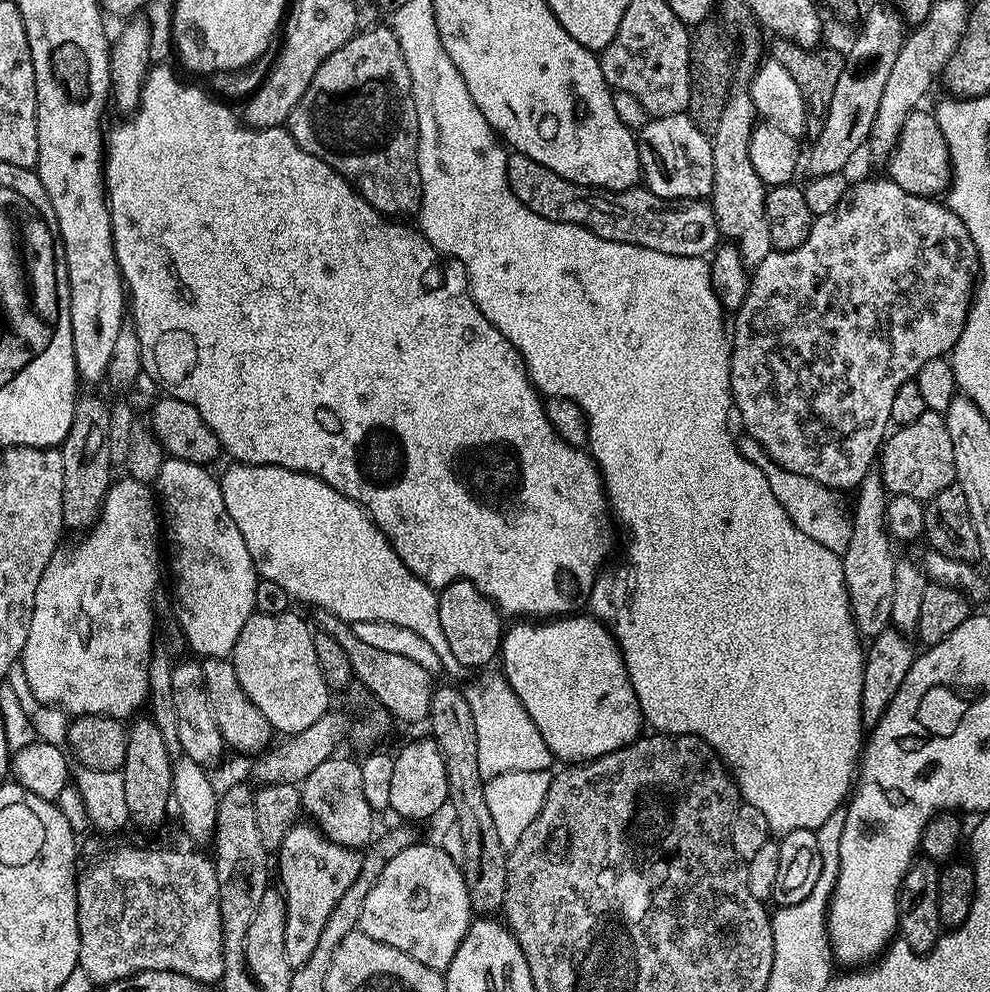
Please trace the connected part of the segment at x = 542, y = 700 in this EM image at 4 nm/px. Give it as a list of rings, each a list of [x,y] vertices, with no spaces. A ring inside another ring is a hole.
[[[573,614],[559,618],[548,618],[543,622],[516,622],[513,624],[516,625],[509,632],[507,629],[503,633],[498,653],[498,664],[501,664],[499,667],[502,669],[503,676],[508,679],[508,685],[512,687],[514,694],[522,702],[526,714],[530,714],[534,726],[538,726],[538,734],[542,734],[546,746],[552,751],[552,755],[557,761],[565,760],[563,763],[568,766],[583,764],[589,760],[597,760],[598,757],[610,754],[619,748],[625,748],[627,744],[632,744],[635,740],[640,739],[642,735],[642,729],[640,729],[640,724],[642,725],[640,703],[634,694],[634,686],[628,677],[620,648],[616,645],[616,639],[599,620],[588,614]]]

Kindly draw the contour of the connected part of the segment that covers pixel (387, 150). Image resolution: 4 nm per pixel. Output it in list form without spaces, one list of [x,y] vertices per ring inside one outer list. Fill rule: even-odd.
[[[384,30],[384,32],[359,31],[338,50],[334,50],[334,54],[330,54],[330,58],[326,58],[326,62],[322,62],[322,66],[318,66],[318,74],[314,74],[314,78],[310,78],[310,86],[306,86],[306,94],[302,94],[302,98],[298,98],[298,106],[294,106],[294,110],[290,110],[286,127],[288,133],[292,135],[292,141],[299,148],[306,150],[306,154],[314,154],[314,158],[326,162],[326,166],[333,168],[346,183],[352,185],[357,194],[377,212],[389,218],[404,218],[407,212],[415,213],[419,209],[420,171],[416,165],[416,140],[420,137],[418,134],[418,118],[412,101],[412,83],[408,78],[406,62],[402,58],[398,38],[390,30]]]

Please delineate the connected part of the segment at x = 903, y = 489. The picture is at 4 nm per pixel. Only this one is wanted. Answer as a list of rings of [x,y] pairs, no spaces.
[[[924,412],[922,418],[910,422],[910,426],[896,428],[878,453],[878,473],[892,496],[909,496],[927,502],[934,494],[957,483],[956,470],[958,464],[954,460],[953,443],[944,416],[939,412]]]

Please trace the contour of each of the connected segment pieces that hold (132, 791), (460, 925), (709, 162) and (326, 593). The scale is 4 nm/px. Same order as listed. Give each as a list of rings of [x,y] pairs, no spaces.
[[[133,719],[128,728],[128,745],[122,769],[126,786],[126,806],[133,825],[137,824],[140,828],[156,828],[167,818],[168,808],[170,812],[174,756],[166,750],[162,730],[158,730],[155,719],[140,719]]]
[[[417,842],[386,862],[385,868],[362,903],[358,928],[370,938],[386,946],[394,946],[394,950],[410,954],[410,958],[422,962],[422,966],[447,970],[454,954],[458,954],[458,946],[462,946],[462,938],[466,938],[473,919],[470,894],[466,894],[466,882],[460,872],[459,863],[451,860],[439,843]]]
[[[684,112],[673,116],[657,116],[641,126],[636,136],[640,175],[643,187],[647,188],[655,199],[661,202],[674,200],[699,200],[713,195],[716,186],[714,154],[709,133],[698,130],[698,126]]]
[[[236,462],[231,466],[233,468],[226,469],[224,476],[219,477],[222,498],[263,579],[278,582],[293,601],[313,604],[340,620],[349,620],[352,624],[393,624],[413,632],[428,648],[446,649],[446,634],[442,634],[442,622],[438,622],[437,589],[406,567],[392,549],[392,543],[360,505],[309,472],[291,472],[277,464]]]

